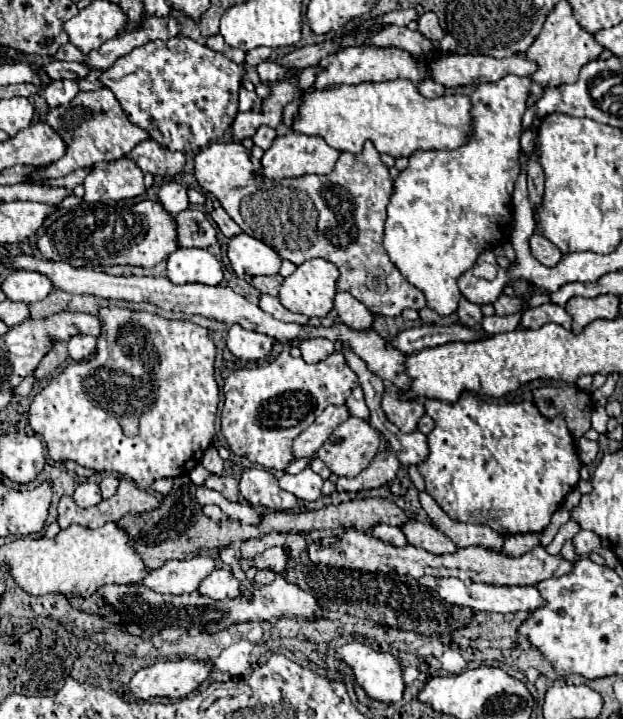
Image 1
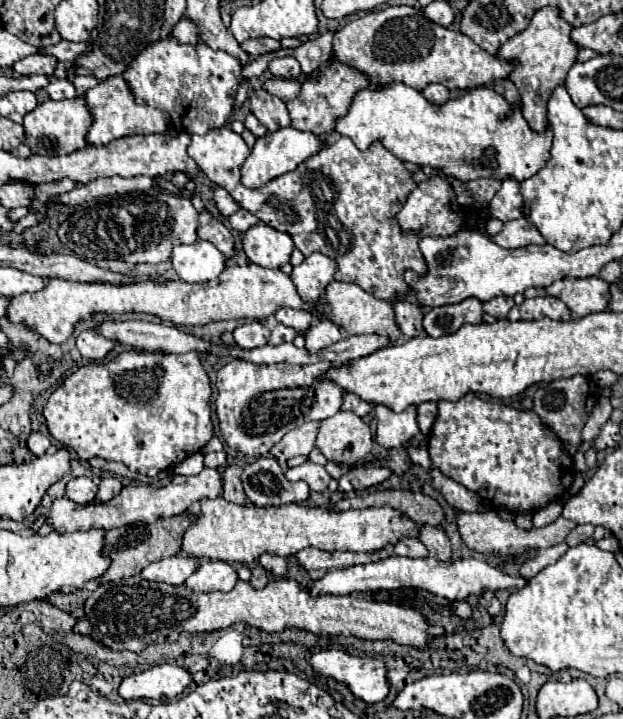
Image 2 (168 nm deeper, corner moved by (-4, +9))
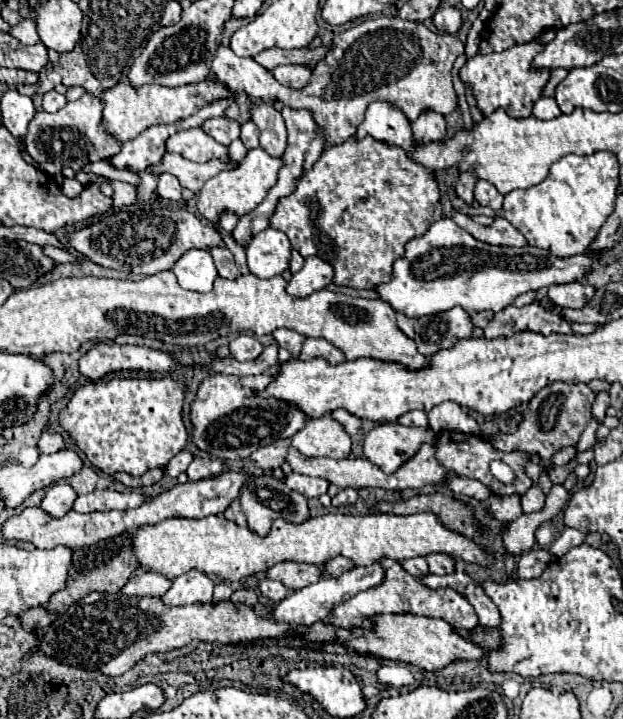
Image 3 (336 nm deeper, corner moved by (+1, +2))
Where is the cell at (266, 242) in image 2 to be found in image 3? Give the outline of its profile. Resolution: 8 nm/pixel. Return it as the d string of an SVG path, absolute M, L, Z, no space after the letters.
M267 228L255 234L251 244L247 246L249 270L259 278L283 274L289 268L289 260L291 260L291 242L283 232L275 228Z

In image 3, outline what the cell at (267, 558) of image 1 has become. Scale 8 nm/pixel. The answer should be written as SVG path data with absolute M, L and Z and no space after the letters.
M259 580L259 590L271 602L281 602L289 594L289 590L283 584L277 584L277 580Z

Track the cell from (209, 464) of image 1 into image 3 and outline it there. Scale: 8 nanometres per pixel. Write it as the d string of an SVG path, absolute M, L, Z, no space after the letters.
M195 458L187 468L187 476L189 476L189 480L203 480L203 478L211 478L211 476L221 474L221 470L223 470L221 460Z

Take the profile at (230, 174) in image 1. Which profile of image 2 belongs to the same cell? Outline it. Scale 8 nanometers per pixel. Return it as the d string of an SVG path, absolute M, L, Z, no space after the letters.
M230 127L210 129L206 135L192 135L188 155L196 161L200 171L218 187L226 189L230 197L246 211L256 215L262 223L270 225L276 231L288 233L296 245L296 249L308 257L314 251L320 251L338 263L338 281L360 285L366 293L376 299L384 299L386 303L398 303L400 295L410 293L410 285L404 279L404 273L416 271L420 277L426 275L426 261L418 249L418 237L402 233L396 223L396 213L402 209L406 197L414 189L414 179L408 169L404 169L402 161L394 157L380 141L374 141L366 151L360 151L348 137L338 137L334 143L326 145L326 149L318 151L314 157L306 159L298 165L298 169L284 173L258 189L244 187L240 183L240 169L246 157L250 155L250 147L246 141L234 133Z

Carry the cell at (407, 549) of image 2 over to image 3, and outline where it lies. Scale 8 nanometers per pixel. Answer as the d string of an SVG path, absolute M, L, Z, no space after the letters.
M409 558L409 560L403 560L401 566L403 566L409 574L413 574L413 576L423 576L423 574L429 572L425 558Z

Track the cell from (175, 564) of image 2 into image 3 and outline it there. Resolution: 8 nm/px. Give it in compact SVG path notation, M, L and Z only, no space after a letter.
M137 570L133 578L121 588L127 596L163 596L169 590L171 580L165 576L157 576L155 572L141 572Z

